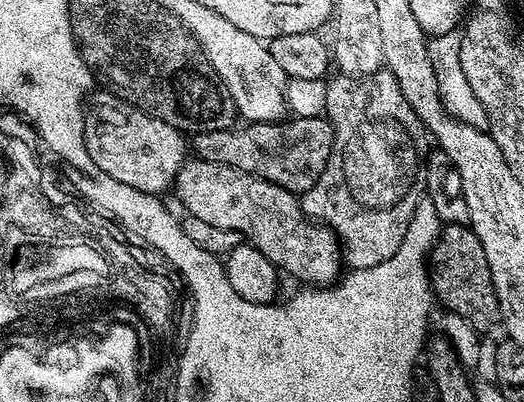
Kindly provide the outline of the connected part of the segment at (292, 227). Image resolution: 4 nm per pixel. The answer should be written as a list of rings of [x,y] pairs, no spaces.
[[[194,157],[188,158],[184,162],[183,166],[179,168],[178,173],[175,174],[175,182],[173,184],[173,192],[177,198],[183,202],[183,211],[186,214],[192,215],[193,217],[201,217],[201,221],[206,221],[208,225],[217,225],[217,229],[233,229],[240,237],[242,237],[250,246],[255,247],[261,253],[265,253],[265,257],[269,257],[269,261],[272,265],[280,272],[292,275],[295,279],[300,279],[303,285],[331,285],[340,278],[341,272],[339,273],[339,257],[341,261],[341,255],[335,252],[335,239],[337,243],[336,232],[332,230],[330,226],[324,225],[319,221],[312,221],[305,214],[303,204],[300,196],[293,191],[286,191],[281,185],[271,183],[268,179],[263,179],[259,175],[250,175],[247,171],[237,169],[233,165],[227,165],[225,163],[218,163],[217,161],[207,161],[205,159],[197,159]]]

